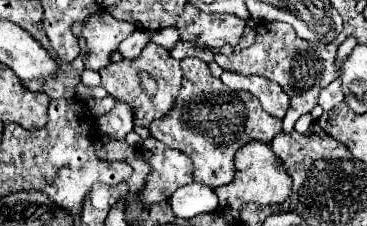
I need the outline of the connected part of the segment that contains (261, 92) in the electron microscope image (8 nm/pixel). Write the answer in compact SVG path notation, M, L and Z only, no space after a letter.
M222 72L222 82L230 88L230 90L248 90L250 94L254 94L262 108L276 116L276 118L284 118L286 110L288 110L288 94L284 94L284 90L266 78L260 76L240 76L238 72Z

